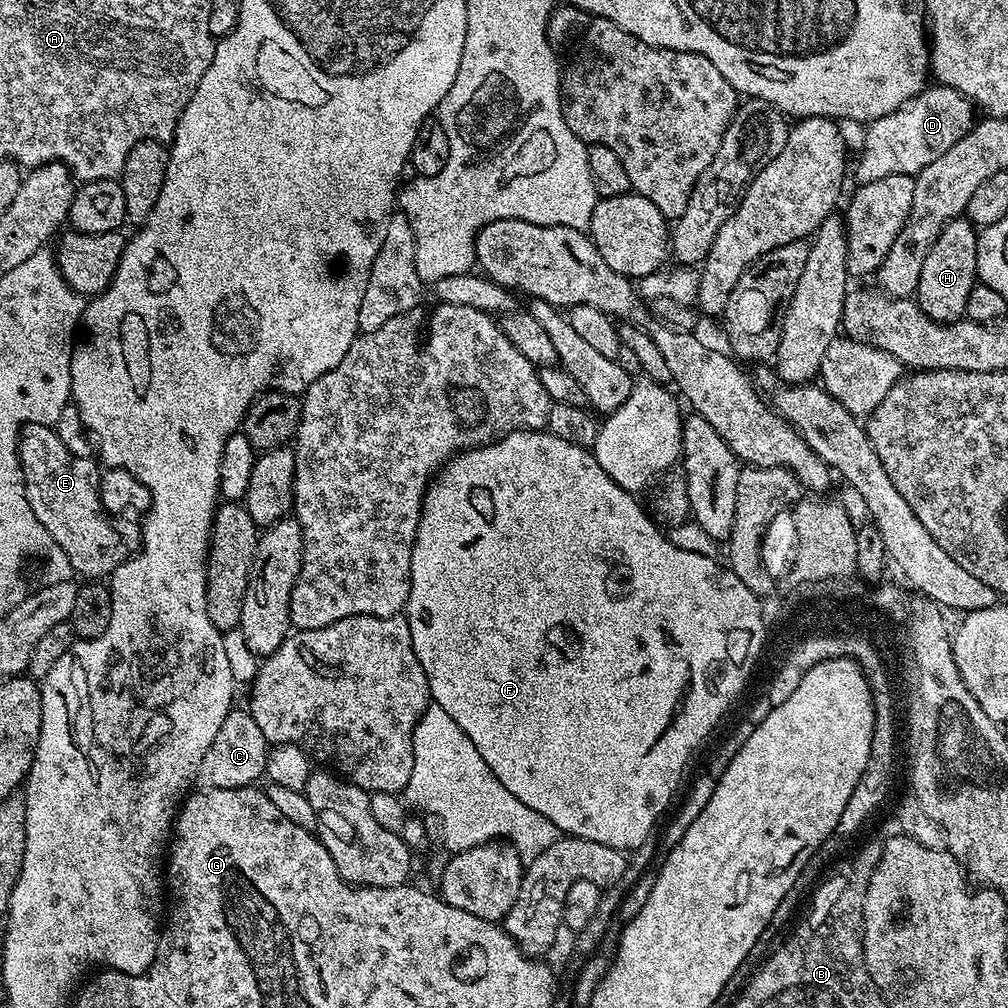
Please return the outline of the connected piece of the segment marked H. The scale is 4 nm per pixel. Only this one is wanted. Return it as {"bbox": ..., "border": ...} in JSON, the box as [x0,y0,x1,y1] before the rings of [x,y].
{"bbox":[914,218,978,324],"border":[[[967,218],[950,220],[942,230],[942,234],[938,234],[934,246],[930,246],[930,254],[926,254],[926,262],[922,266],[922,278],[918,278],[914,299],[922,311],[939,324],[950,324],[954,320],[961,319],[968,311],[970,290],[978,283],[977,235],[977,229]]]}

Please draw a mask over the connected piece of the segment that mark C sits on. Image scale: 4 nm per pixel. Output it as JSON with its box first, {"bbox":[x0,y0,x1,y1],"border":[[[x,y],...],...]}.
{"bbox":[195,706,270,790],"border":[[[233,706],[226,713],[226,718],[222,726],[218,729],[218,734],[214,742],[210,745],[210,750],[206,750],[205,757],[202,758],[202,766],[198,766],[198,774],[195,783],[200,788],[213,788],[214,790],[230,790],[231,788],[247,788],[257,783],[256,779],[263,777],[267,770],[267,756],[270,745],[266,734],[262,734],[258,722],[254,722],[251,711],[247,707]]]}

